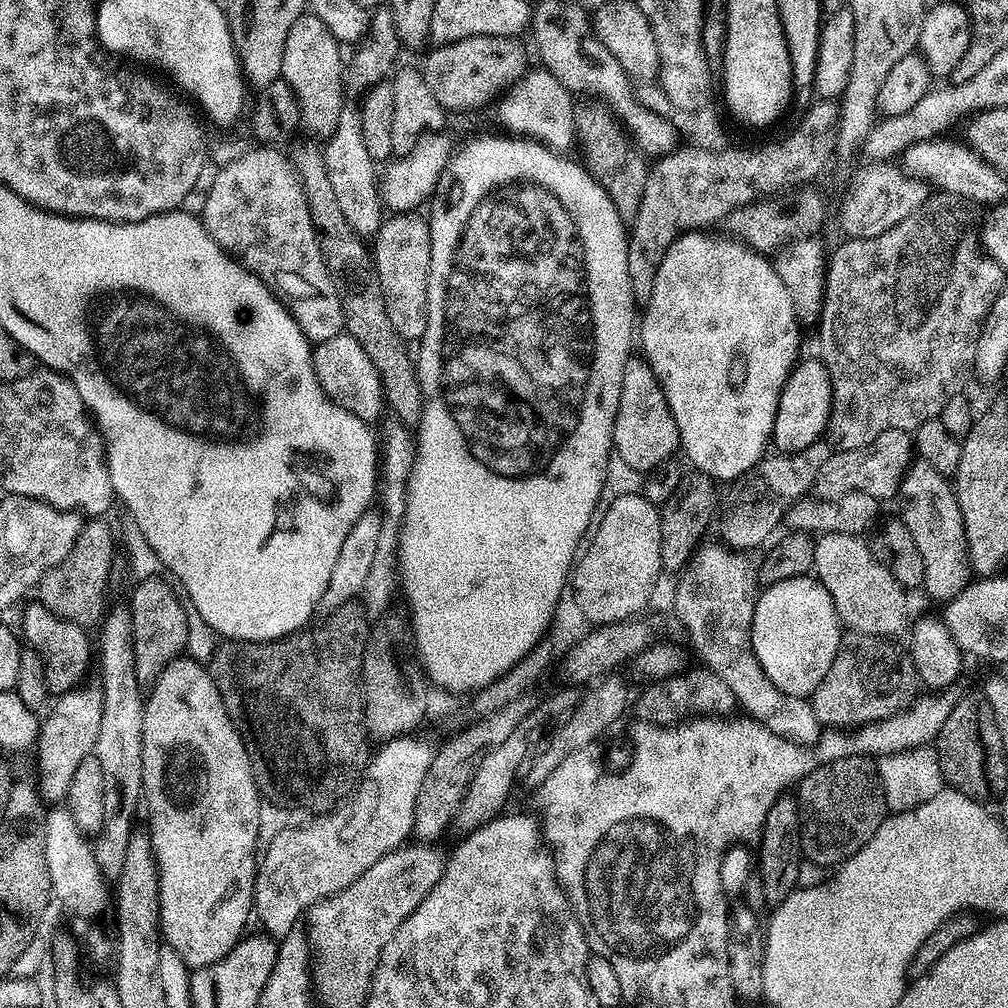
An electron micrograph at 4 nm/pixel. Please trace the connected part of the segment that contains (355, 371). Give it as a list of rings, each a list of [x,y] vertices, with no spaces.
[[[347,334],[328,338],[326,342],[315,345],[312,361],[322,390],[326,390],[335,404],[341,404],[346,410],[350,410],[350,414],[369,422],[375,422],[380,411],[385,411],[386,401],[380,375],[378,370],[374,370],[374,362],[370,362],[366,350],[362,350],[358,338]]]

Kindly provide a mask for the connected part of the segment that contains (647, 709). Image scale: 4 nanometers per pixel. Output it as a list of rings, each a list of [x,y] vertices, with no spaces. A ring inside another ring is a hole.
[[[695,667],[689,672],[677,671],[648,687],[650,689],[643,694],[636,710],[639,719],[646,724],[676,726],[693,718],[724,718],[727,712],[737,711],[738,705],[730,686],[726,686],[726,682],[709,668]]]

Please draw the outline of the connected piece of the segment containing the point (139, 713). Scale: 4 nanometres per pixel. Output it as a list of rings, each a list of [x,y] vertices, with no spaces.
[[[124,611],[118,612],[112,617],[110,616],[111,615],[103,621],[102,629],[104,628],[104,633],[100,636],[100,650],[98,646],[98,656],[100,652],[100,674],[104,678],[104,680],[102,679],[104,702],[102,710],[102,727],[98,730],[98,742],[96,743],[94,755],[98,758],[98,762],[102,762],[102,774],[104,775],[104,781],[106,782],[106,810],[104,811],[104,821],[101,822],[98,831],[94,836],[94,851],[96,854],[96,862],[104,876],[108,878],[111,878],[111,876],[112,878],[119,878],[122,874],[123,863],[126,862],[126,846],[129,845],[130,838],[134,831],[134,825],[132,825],[132,823],[136,820],[136,807],[141,807],[142,804],[142,793],[144,790],[144,779],[142,778],[142,742],[144,741],[144,702],[146,699],[146,692],[145,689],[141,688],[140,683],[138,682],[138,674],[134,674],[134,646],[132,645],[131,615],[129,615],[127,611]]]

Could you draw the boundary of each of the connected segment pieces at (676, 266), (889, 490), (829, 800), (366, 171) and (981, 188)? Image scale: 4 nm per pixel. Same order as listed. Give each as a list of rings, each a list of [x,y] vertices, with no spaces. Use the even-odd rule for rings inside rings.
[[[704,230],[685,232],[666,250],[666,258],[662,258],[662,266],[658,266],[658,278],[654,278],[654,294],[650,294],[650,302],[643,305],[644,317],[638,320],[638,344],[644,347],[643,359],[654,370],[662,390],[666,394],[666,402],[670,406],[670,414],[674,414],[674,422],[678,426],[680,448],[688,455],[691,467],[697,472],[705,472],[717,482],[723,480],[739,481],[748,475],[761,460],[765,459],[764,447],[769,447],[772,438],[772,427],[778,410],[778,398],[784,389],[788,375],[797,363],[800,350],[800,331],[802,325],[796,319],[796,311],[790,302],[790,294],[786,294],[786,286],[782,278],[778,278],[773,261],[767,255],[755,252],[747,244],[735,239],[723,240],[720,236],[707,236]]]
[[[886,430],[874,438],[865,448],[849,452],[833,452],[832,456],[818,470],[815,495],[821,501],[840,500],[851,492],[861,492],[869,498],[883,502],[897,495],[904,472],[914,459],[914,440],[909,433],[902,430]]]
[[[847,756],[827,762],[817,763],[816,769],[809,772],[807,776],[799,781],[798,803],[800,806],[800,850],[805,861],[817,864],[820,868],[835,869],[844,864],[882,826],[886,815],[886,805],[884,800],[883,786],[877,776],[877,765],[866,756]]]
[[[345,106],[338,118],[338,126],[327,137],[322,151],[330,183],[334,186],[334,195],[346,213],[346,222],[350,222],[350,226],[354,226],[361,236],[371,237],[382,223],[382,192],[378,187],[378,172],[376,176],[378,164],[366,151],[366,141],[362,138],[362,118],[355,107]]]
[[[935,138],[924,140],[920,144],[911,144],[902,153],[902,168],[909,177],[920,182],[933,184],[936,188],[941,188],[944,192],[949,192],[952,196],[968,196],[973,201],[979,196],[989,196],[993,202],[999,201],[1000,187],[1006,184],[1005,177],[999,176],[990,165],[978,162],[978,157],[967,143],[951,144],[948,138]]]

